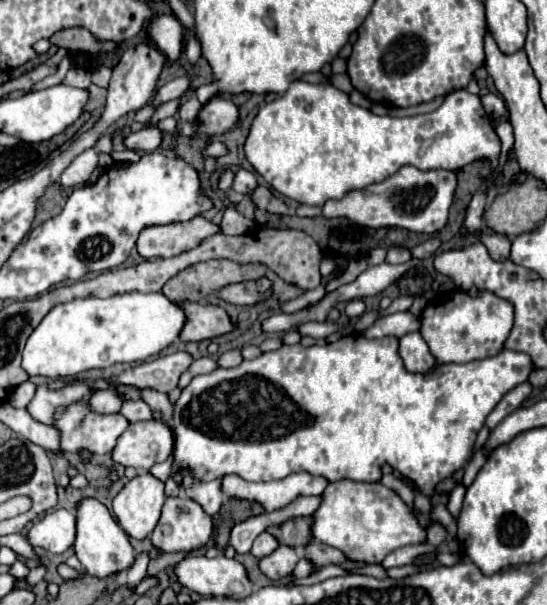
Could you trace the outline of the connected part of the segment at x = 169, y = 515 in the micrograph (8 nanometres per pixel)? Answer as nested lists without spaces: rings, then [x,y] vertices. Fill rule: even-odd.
[[[188,496],[168,498],[162,508],[162,518],[150,540],[162,552],[192,552],[200,550],[212,538],[212,520],[200,504]]]

